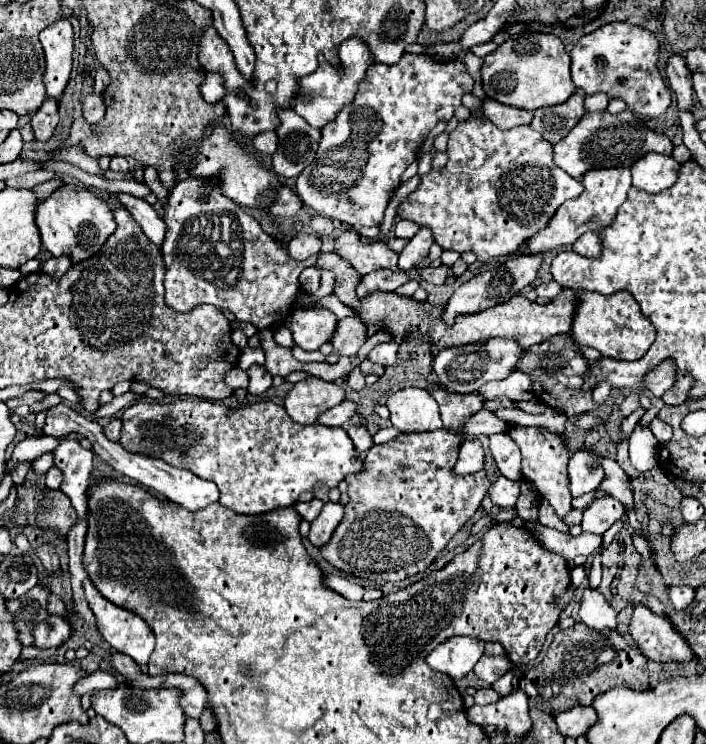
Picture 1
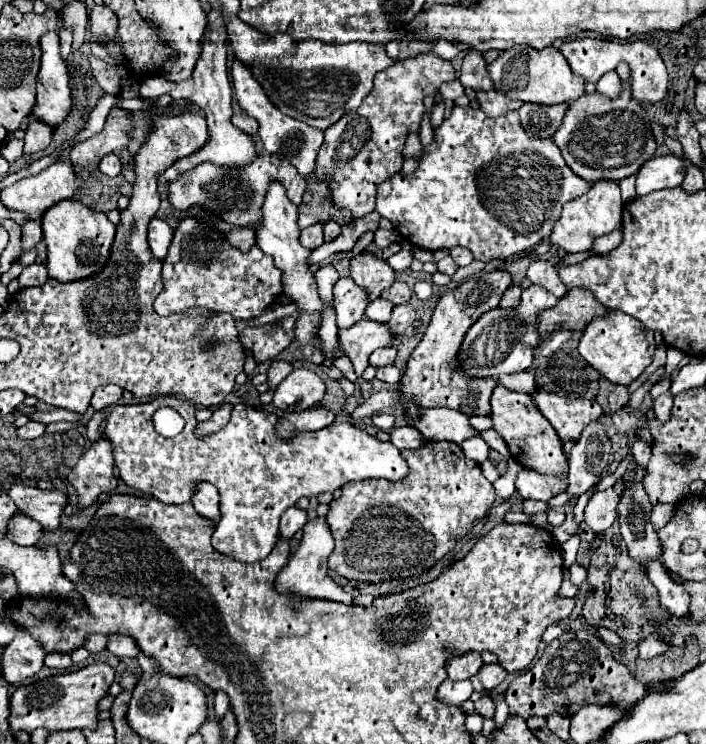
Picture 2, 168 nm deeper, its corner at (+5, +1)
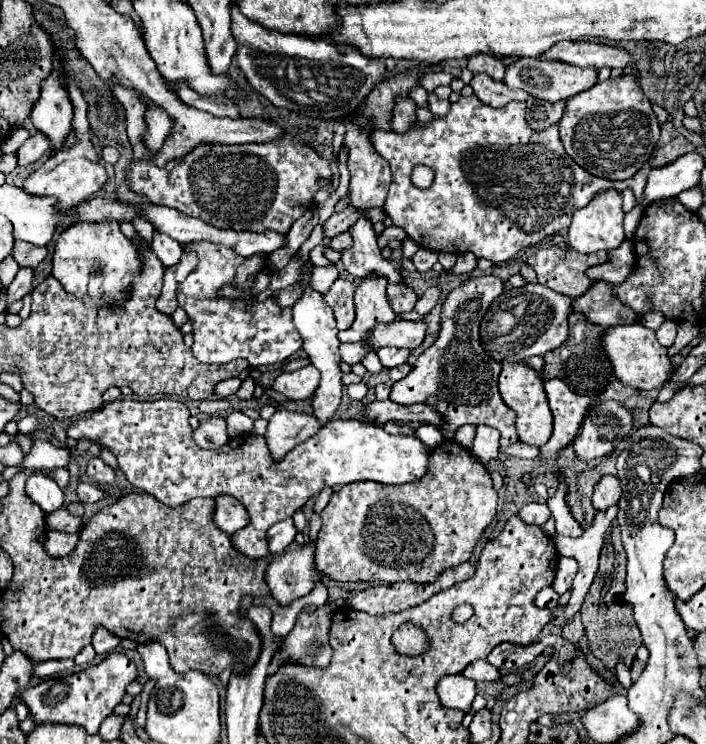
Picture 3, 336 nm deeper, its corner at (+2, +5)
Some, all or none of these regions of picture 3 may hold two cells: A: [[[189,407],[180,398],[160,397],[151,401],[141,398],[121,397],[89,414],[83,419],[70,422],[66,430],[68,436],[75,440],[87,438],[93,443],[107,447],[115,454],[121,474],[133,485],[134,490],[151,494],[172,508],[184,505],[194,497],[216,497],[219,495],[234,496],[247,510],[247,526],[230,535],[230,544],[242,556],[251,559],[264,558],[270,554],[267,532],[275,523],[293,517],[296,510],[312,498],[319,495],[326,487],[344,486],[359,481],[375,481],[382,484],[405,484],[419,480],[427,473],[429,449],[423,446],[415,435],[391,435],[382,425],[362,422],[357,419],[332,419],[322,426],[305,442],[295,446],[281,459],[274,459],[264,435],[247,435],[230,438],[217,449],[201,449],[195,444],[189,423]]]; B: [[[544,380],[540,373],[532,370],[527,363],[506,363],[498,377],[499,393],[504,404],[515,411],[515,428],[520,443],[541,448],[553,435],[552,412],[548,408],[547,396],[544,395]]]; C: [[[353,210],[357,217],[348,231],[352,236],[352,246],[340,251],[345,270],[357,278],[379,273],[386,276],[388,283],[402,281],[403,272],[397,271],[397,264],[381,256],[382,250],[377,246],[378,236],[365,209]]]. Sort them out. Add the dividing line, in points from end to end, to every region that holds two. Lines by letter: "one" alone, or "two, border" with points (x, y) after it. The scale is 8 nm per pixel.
A: one
B: one
C: one

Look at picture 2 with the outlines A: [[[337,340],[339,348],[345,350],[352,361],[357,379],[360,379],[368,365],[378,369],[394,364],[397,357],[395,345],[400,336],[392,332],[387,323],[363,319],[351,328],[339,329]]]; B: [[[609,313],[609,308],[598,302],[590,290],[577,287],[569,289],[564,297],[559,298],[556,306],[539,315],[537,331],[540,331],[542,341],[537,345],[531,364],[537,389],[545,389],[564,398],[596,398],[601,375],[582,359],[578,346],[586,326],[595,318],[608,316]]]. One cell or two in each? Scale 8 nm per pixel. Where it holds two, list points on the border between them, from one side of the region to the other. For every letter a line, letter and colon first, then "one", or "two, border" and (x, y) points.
A: two, border (394, 347), (387, 346), (376, 349), (369, 356), (369, 364)
B: two, border (582, 331), (560, 328), (542, 336)

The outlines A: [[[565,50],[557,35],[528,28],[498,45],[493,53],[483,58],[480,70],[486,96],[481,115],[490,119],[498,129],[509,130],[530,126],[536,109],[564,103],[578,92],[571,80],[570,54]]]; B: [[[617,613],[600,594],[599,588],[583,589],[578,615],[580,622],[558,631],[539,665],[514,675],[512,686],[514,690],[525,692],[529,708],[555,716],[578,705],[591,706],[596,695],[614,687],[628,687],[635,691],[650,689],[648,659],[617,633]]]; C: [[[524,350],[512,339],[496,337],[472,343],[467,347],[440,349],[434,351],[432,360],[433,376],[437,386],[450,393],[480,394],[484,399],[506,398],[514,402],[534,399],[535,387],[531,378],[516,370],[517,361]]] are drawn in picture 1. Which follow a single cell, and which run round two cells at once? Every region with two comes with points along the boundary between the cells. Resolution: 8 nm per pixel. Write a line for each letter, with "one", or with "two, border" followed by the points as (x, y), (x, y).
A: two, border (486, 98), (492, 98), (503, 104), (533, 112)
B: two, border (580, 622), (584, 622), (596, 630), (604, 628), (615, 630)
C: two, border (515, 370), (503, 378), (485, 382), (477, 392)

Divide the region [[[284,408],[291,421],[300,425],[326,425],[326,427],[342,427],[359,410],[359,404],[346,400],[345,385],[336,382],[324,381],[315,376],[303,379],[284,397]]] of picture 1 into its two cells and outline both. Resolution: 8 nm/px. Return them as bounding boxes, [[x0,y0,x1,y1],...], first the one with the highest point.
[[284,376,346,426],[318,400,358,427]]

